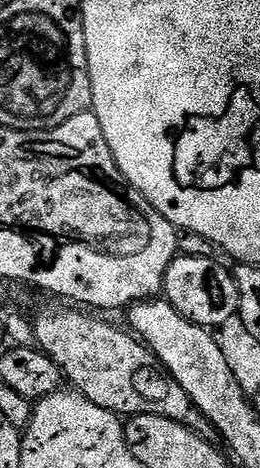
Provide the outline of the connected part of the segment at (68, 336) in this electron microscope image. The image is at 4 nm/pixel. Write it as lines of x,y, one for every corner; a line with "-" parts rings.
67,304
59,305
63,306
47,306
44,310
33,314
35,346
44,354
49,355
53,364
57,364
57,368
63,373
64,379
80,394
83,394
85,400
93,400
97,408
105,408
120,416
152,414
168,418
189,428
207,442
215,444
220,441
215,425
199,411
197,404
193,404
193,400
189,400
189,392
185,392
185,388
181,388
181,384
177,384
177,380
171,378
171,375
159,365
159,359
139,341
134,333
126,329
118,330
117,327
94,318
94,316
99,317
94,313
84,312
82,309
72,308

